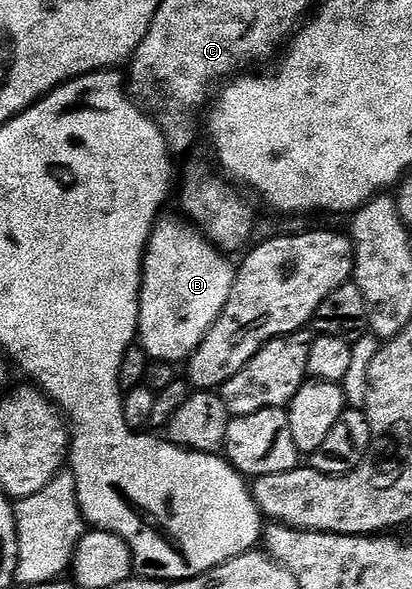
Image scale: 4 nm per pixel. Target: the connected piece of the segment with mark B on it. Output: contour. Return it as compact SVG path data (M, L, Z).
M161 216L152 229L148 246L144 248L144 273L140 277L138 344L148 352L153 361L187 362L198 343L202 343L206 331L210 331L210 327L222 315L222 307L226 307L226 299L230 299L230 291L236 278L236 269L228 262L231 260L195 225L183 216L180 217Z

